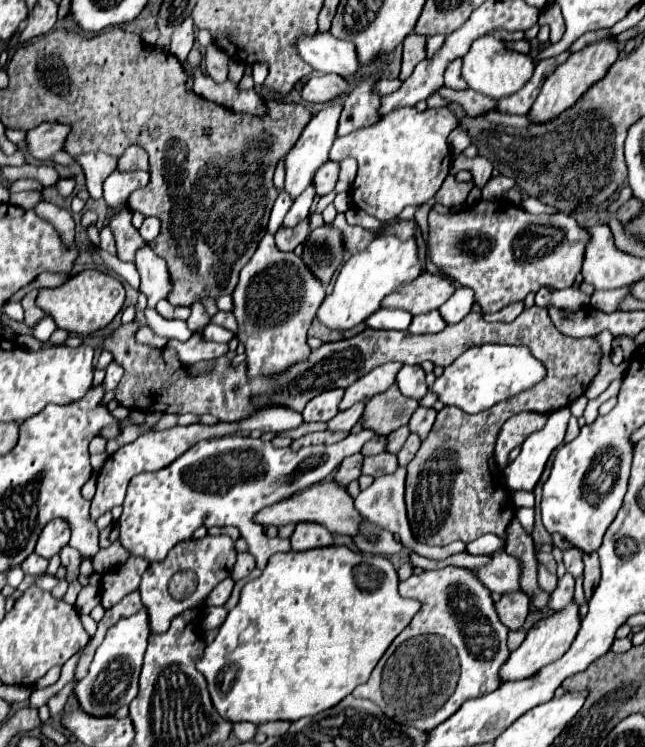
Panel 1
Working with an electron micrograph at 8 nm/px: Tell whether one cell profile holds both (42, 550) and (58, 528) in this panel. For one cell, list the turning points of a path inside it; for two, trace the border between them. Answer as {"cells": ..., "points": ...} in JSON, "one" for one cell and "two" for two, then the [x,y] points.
{"cells":"one","points":[[49,540]]}

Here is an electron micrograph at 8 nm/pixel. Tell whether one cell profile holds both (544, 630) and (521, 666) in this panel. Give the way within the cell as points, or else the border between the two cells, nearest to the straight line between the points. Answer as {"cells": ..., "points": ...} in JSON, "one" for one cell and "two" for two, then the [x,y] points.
{"cells":"one","points":[[524,666]]}

